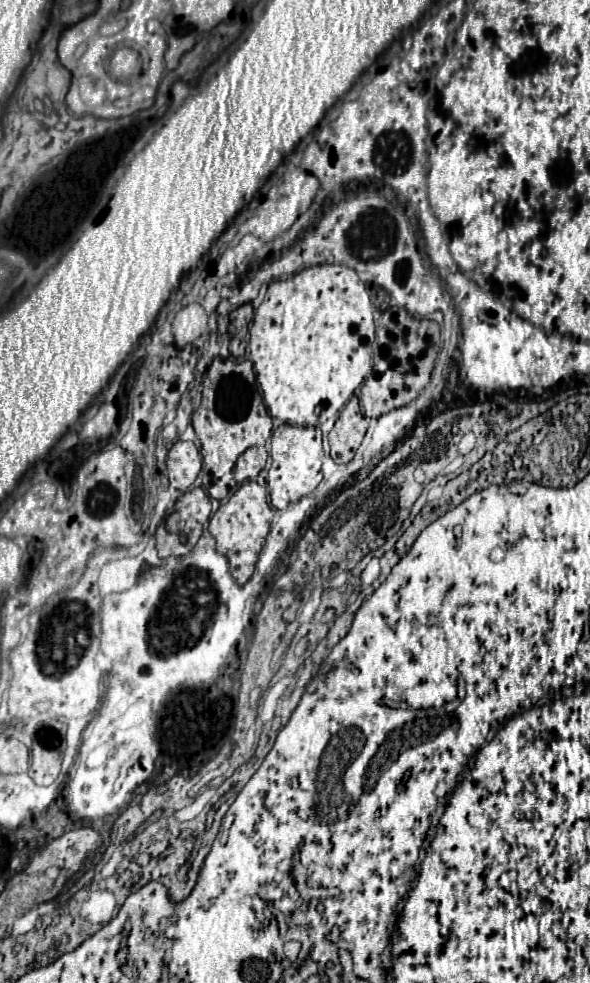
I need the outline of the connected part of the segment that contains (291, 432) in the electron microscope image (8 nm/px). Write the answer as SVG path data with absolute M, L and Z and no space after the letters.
M282 425L272 433L270 443L272 467L268 473L268 491L270 503L274 509L286 509L290 503L310 495L318 483L322 481L322 431L318 427L296 427L296 425Z

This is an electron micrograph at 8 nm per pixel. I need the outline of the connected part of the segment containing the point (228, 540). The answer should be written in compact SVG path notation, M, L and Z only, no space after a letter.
M256 481L244 483L212 517L208 531L216 539L216 551L222 553L228 563L232 577L236 579L238 585L244 585L250 575L254 573L260 549L264 545L264 539L270 531L270 521L274 517L274 509L266 501L266 489L260 487Z

